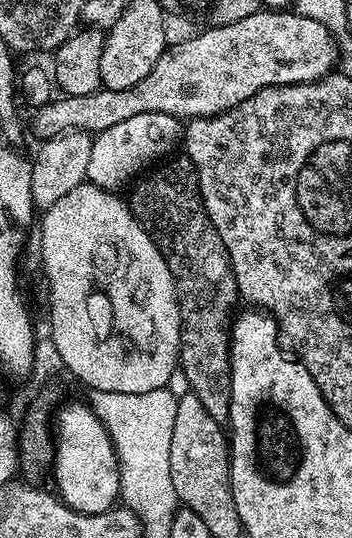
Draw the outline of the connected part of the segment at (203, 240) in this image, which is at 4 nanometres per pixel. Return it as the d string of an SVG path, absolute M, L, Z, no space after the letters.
M174 156L162 165L150 172L155 174L147 173L141 180L133 183L134 191L128 197L128 205L136 220L156 244L156 248L160 248L168 264L168 272L172 272L174 291L180 308L178 366L187 377L189 393L194 394L200 404L204 404L204 409L208 416L212 416L212 420L226 424L230 421L230 335L234 305L240 302L238 285L234 279L234 270L230 267L230 257L226 255L224 244L202 203L198 171L192 160L185 156Z

